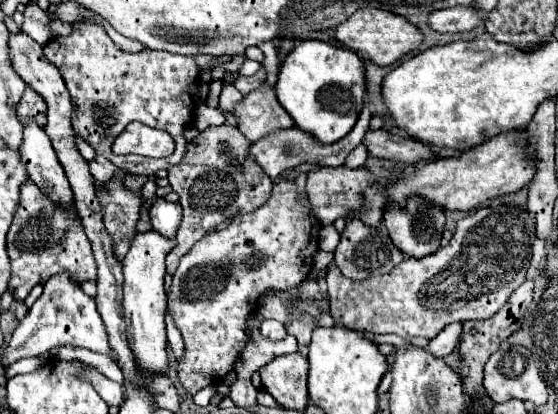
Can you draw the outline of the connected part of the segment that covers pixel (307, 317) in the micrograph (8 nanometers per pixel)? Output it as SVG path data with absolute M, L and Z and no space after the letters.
M305 279L299 287L293 287L285 293L267 293L259 299L259 307L257 311L267 317L267 319L275 319L279 323L285 325L287 333L293 335L299 345L309 345L311 343L311 333L313 329L317 327L333 327L333 317L329 313L329 303L327 303L327 297L323 297L321 289L319 289L319 283L315 279Z

